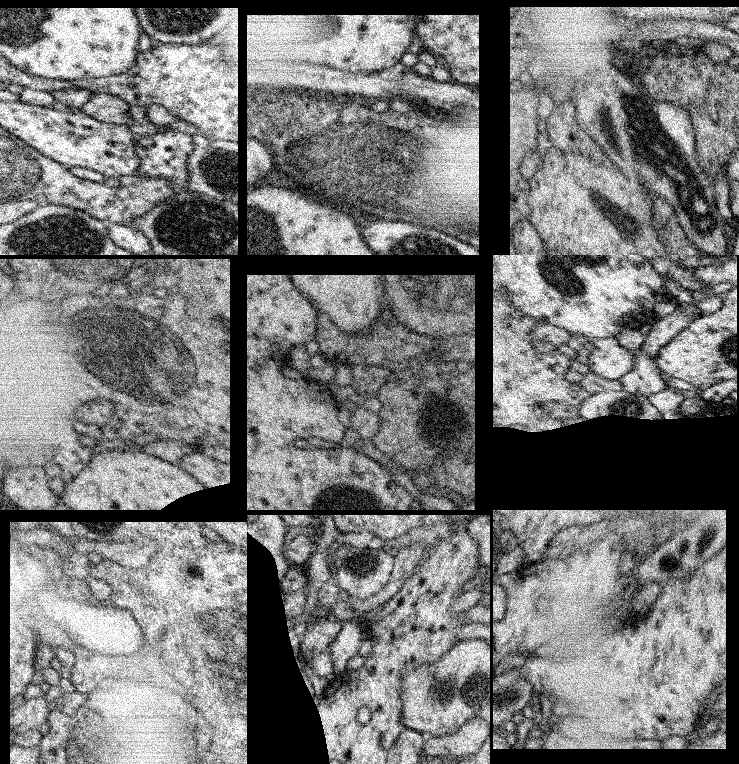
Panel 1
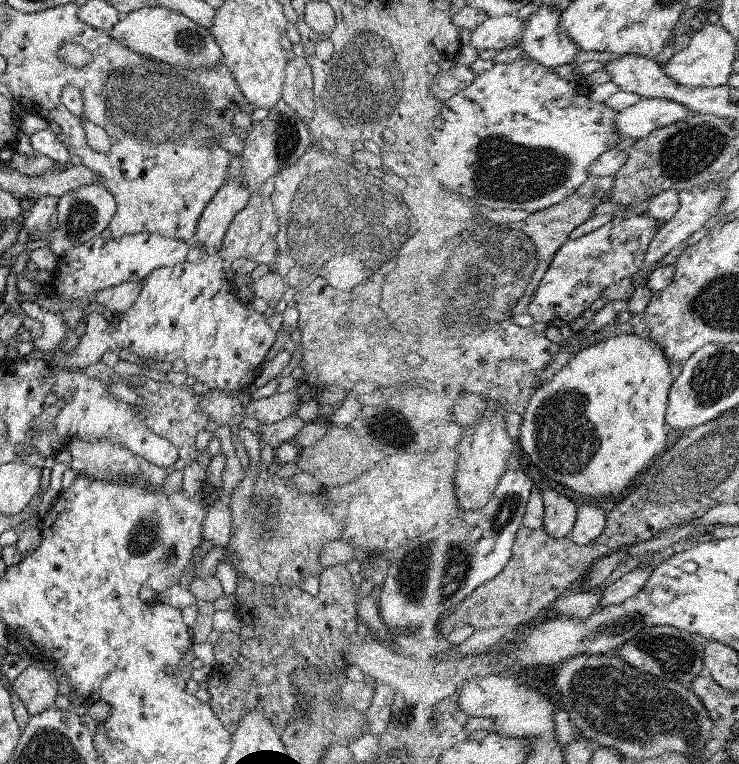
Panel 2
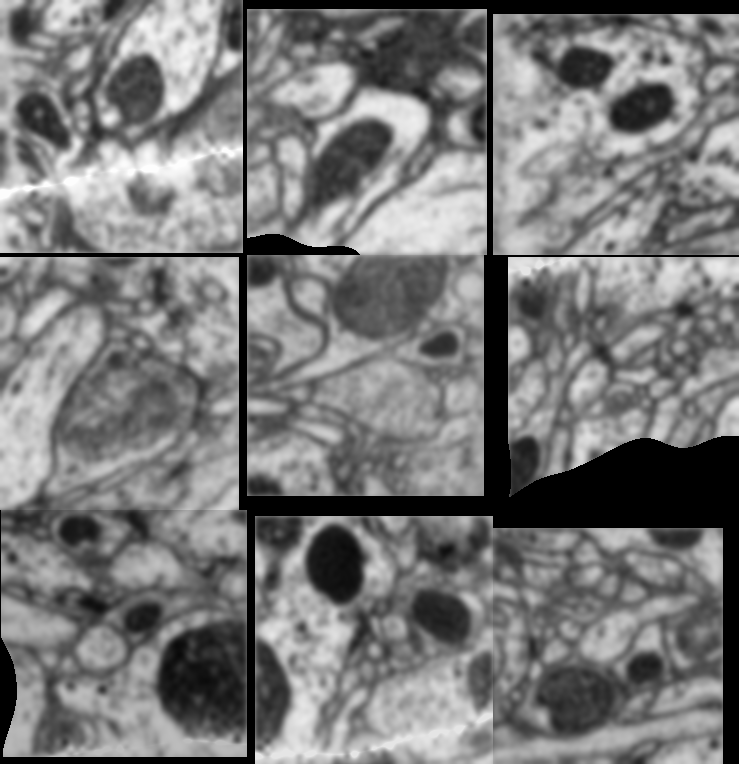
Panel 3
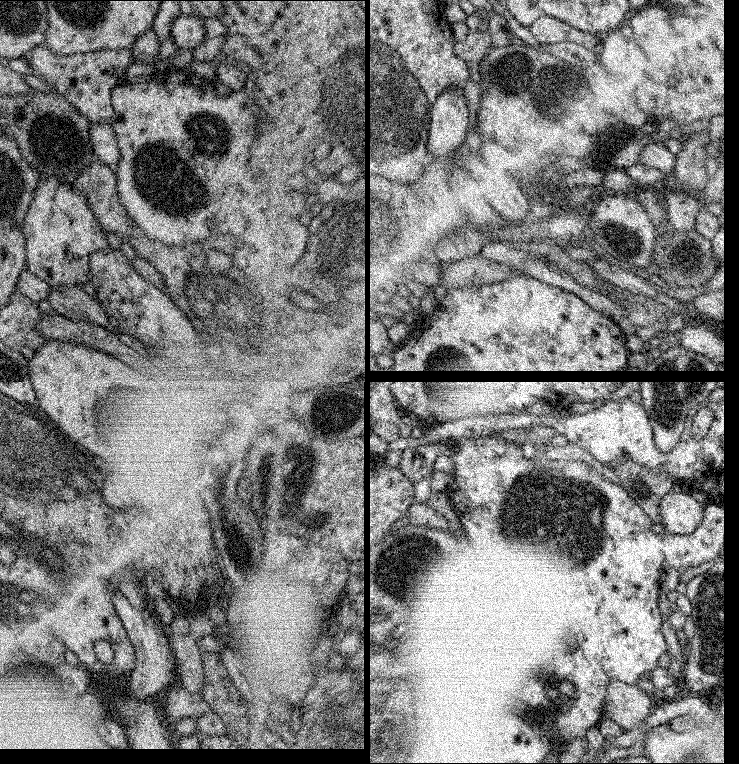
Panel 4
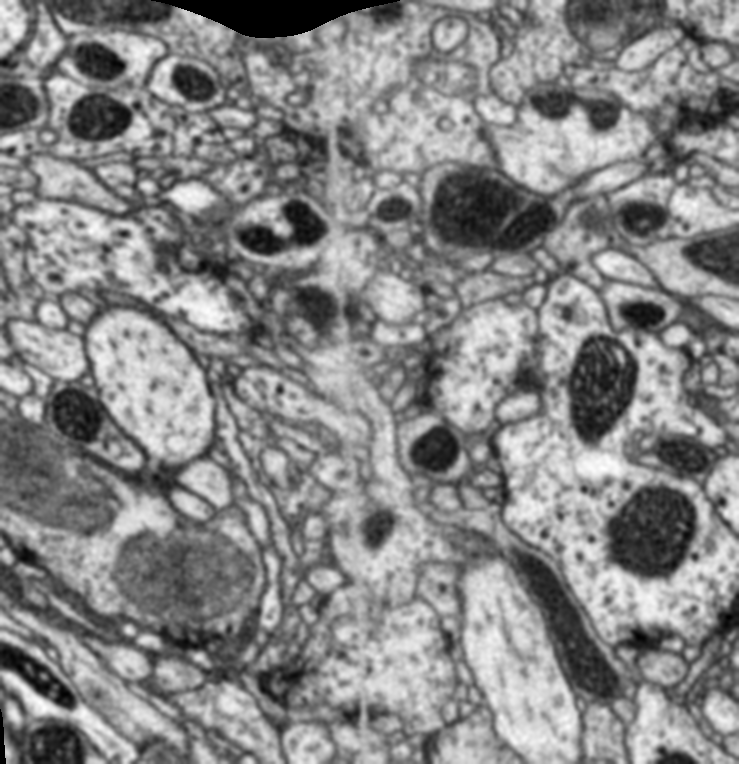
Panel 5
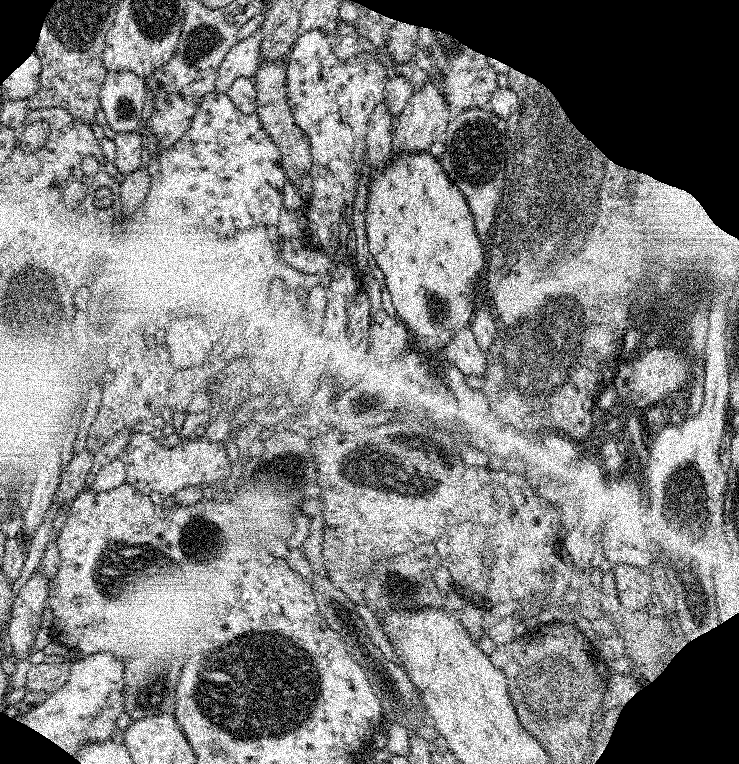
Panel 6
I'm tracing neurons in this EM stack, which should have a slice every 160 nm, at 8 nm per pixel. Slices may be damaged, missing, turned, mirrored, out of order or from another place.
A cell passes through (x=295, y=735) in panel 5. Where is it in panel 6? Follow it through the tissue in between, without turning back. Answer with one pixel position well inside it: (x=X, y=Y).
(x=622, y=540)

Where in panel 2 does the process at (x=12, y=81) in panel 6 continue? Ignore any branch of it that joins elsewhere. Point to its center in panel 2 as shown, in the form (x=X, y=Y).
(x=543, y=40)

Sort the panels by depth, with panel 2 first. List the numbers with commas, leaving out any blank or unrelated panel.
2, 1, 4, 3, 6, 5

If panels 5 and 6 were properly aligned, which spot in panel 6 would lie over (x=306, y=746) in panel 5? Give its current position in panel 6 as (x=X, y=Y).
(x=607, y=536)

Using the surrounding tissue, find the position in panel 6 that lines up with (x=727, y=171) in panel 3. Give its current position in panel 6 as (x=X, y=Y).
(x=343, y=131)

